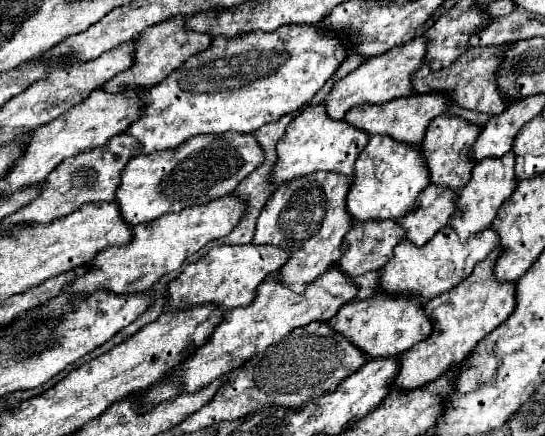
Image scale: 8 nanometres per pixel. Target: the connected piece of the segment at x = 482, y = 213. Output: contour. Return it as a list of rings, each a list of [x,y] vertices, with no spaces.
[[[511,151],[503,157],[483,159],[483,161],[475,163],[469,183],[457,195],[457,201],[459,201],[457,211],[449,219],[449,227],[459,235],[461,241],[467,241],[471,235],[487,229],[491,225],[491,221],[495,219],[497,209],[501,207],[501,203],[513,193],[513,189],[517,185],[513,165],[515,165],[515,157],[513,157]]]

